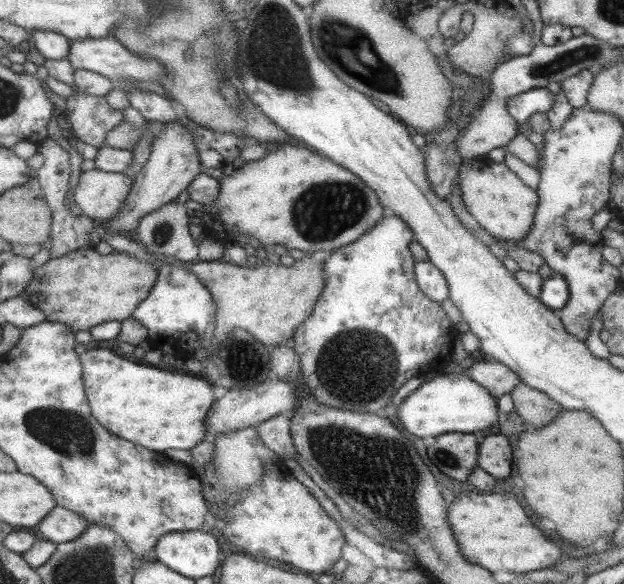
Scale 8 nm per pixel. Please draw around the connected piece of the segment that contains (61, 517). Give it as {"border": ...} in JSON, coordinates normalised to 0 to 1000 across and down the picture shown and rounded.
{"border":[[[93,865],[59,901],[69,921],[96,932],[127,921],[144,899],[133,882]]]}

